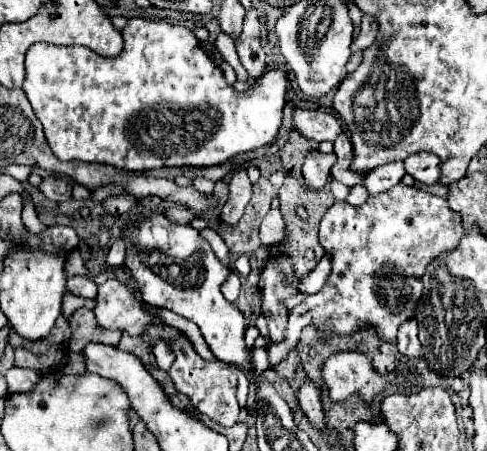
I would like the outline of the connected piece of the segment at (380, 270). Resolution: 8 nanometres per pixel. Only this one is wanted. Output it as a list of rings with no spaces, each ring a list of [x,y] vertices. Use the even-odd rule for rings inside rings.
[[[400,183],[378,197],[370,197],[360,207],[336,201],[320,221],[320,245],[332,253],[330,279],[316,295],[308,295],[290,311],[286,339],[268,349],[268,369],[272,371],[288,357],[306,325],[318,325],[336,335],[374,325],[382,339],[396,341],[398,325],[412,317],[422,295],[420,279],[426,265],[440,253],[452,251],[460,237],[460,215],[448,207],[448,201],[416,187]]]

